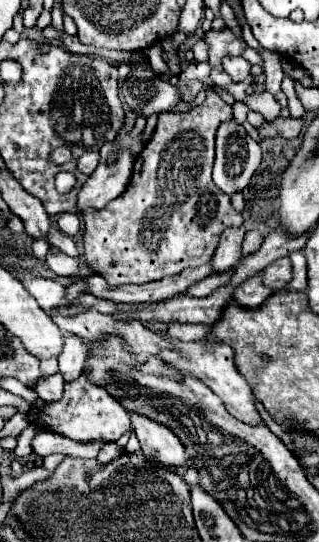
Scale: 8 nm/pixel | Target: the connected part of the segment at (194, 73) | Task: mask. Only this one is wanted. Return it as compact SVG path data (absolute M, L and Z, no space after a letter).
M193 61L193 63L179 75L179 79L181 79L181 83L201 81L205 91L213 91L213 85L207 85L209 75L211 75L211 67L209 67L209 63L197 63L197 61Z

